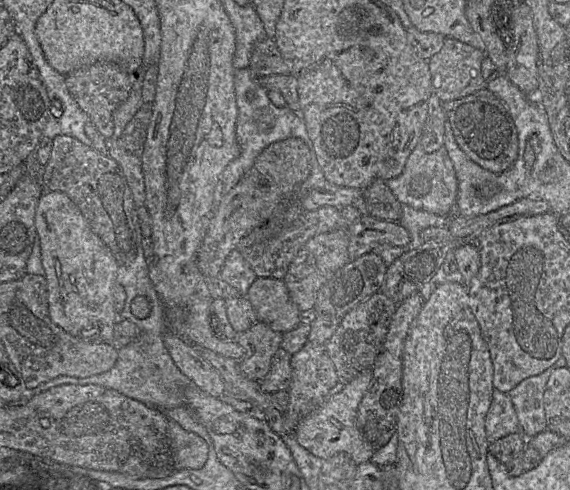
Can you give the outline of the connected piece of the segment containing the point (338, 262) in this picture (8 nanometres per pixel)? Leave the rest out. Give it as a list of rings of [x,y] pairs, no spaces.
[[[345,230],[319,234],[311,238],[298,252],[284,278],[291,300],[306,316],[311,315],[317,294],[334,273],[351,261],[349,235]]]

